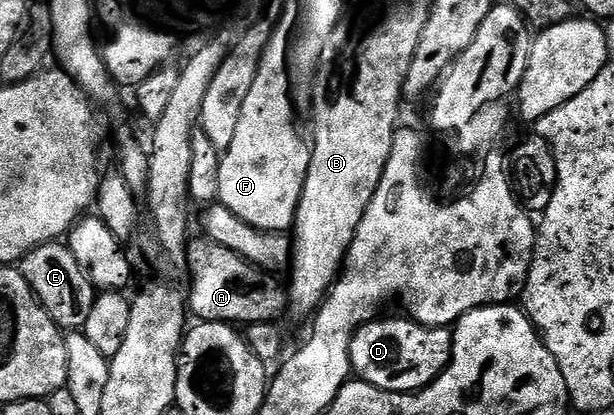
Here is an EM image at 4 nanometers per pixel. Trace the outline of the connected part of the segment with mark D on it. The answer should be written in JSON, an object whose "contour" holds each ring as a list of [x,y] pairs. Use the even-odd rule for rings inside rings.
{"contour":[[[410,317],[376,318],[357,328],[349,348],[349,367],[360,380],[382,391],[422,391],[451,363],[453,335],[445,327],[425,327]]]}

